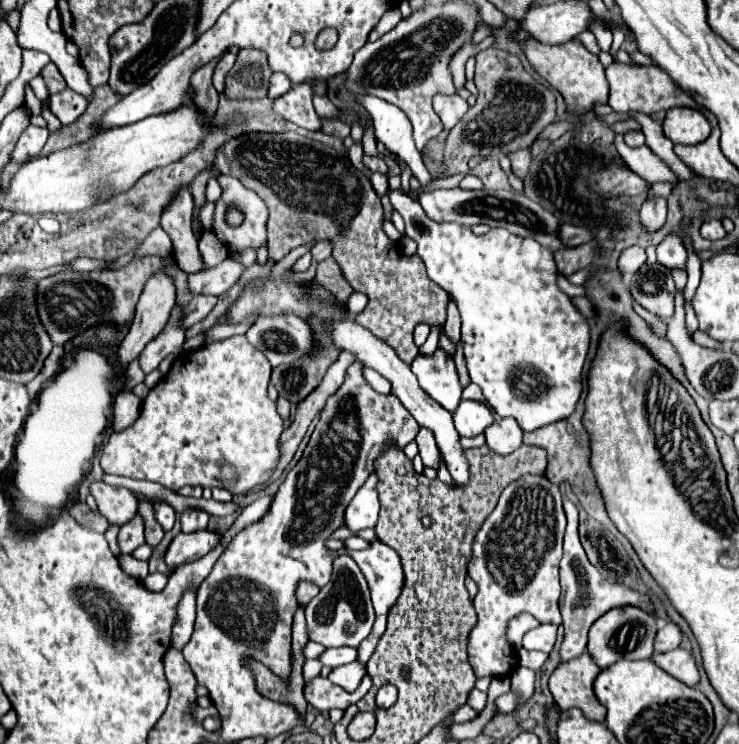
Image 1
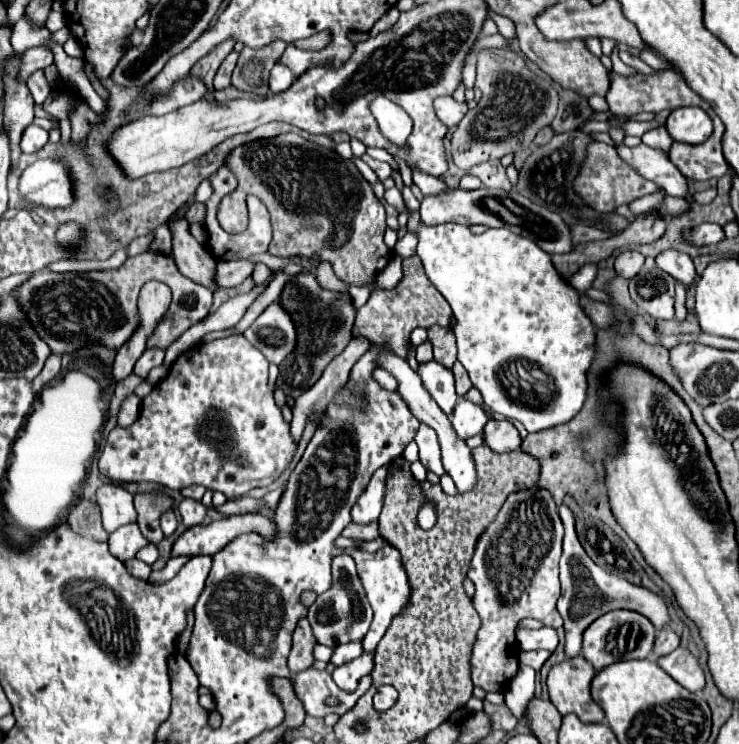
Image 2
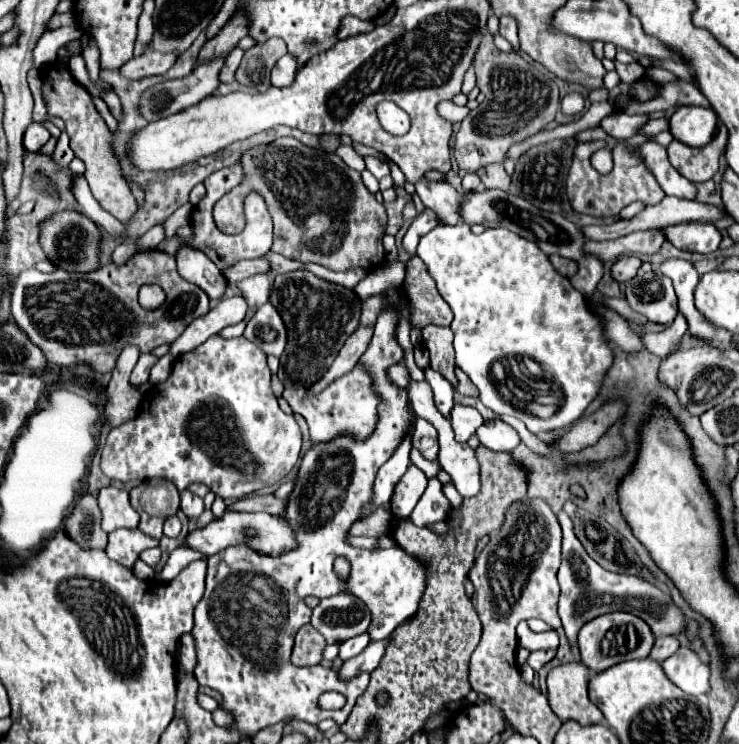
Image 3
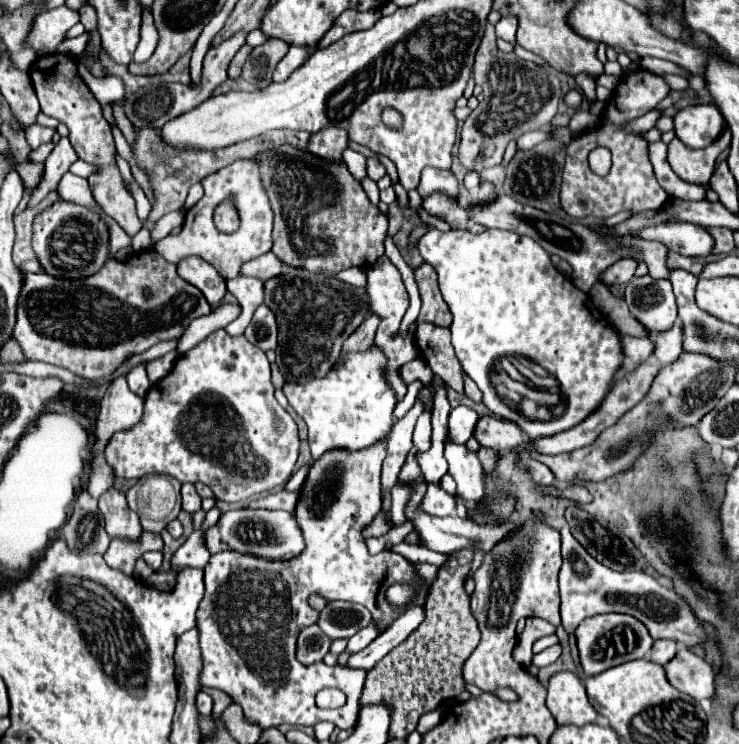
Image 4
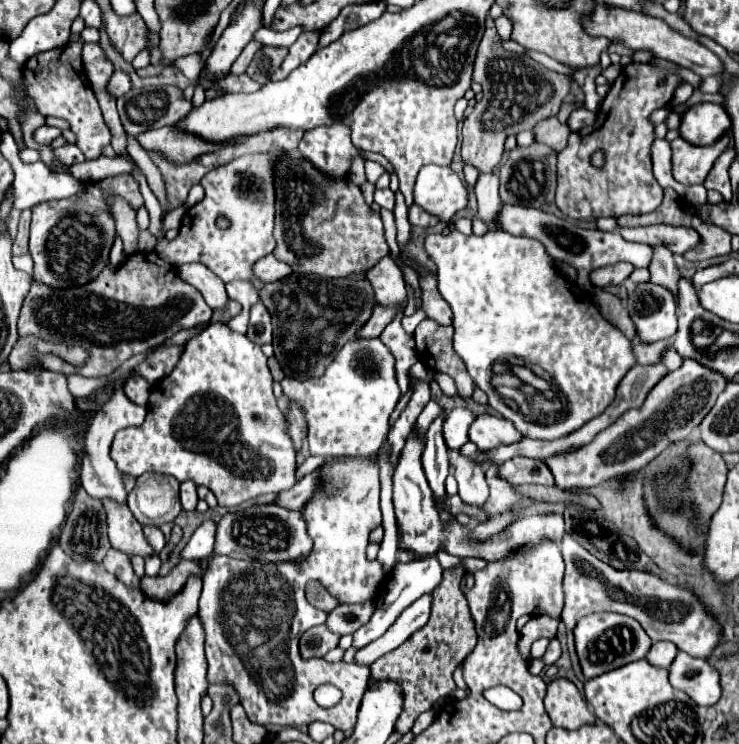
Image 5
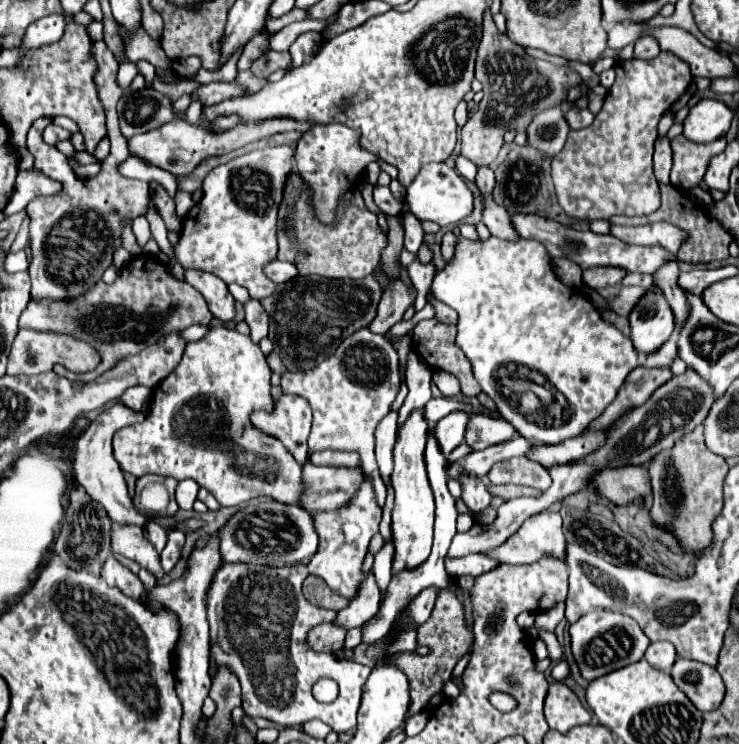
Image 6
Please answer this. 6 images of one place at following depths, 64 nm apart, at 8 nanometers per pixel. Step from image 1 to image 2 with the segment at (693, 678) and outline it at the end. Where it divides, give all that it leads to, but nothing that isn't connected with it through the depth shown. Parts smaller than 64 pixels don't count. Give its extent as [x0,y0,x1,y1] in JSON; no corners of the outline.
[656,646,706,692]

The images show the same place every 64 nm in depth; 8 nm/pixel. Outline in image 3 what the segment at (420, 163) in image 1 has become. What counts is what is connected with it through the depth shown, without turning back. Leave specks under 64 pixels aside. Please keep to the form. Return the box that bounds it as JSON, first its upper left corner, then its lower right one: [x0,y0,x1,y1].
[378,102,460,224]

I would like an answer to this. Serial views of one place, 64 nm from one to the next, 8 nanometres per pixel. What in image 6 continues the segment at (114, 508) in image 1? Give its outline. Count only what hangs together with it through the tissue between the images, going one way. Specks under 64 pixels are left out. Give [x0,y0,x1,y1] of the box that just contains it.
[112,524,164,580]

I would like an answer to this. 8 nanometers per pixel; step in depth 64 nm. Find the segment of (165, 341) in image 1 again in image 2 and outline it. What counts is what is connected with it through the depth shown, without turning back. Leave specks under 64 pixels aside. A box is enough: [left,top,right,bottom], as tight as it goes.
[134,348,164,380]

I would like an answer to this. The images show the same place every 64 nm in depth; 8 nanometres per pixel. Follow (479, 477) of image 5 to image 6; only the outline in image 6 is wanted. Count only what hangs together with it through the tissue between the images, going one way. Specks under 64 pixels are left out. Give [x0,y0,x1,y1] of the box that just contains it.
[460,476,492,516]

